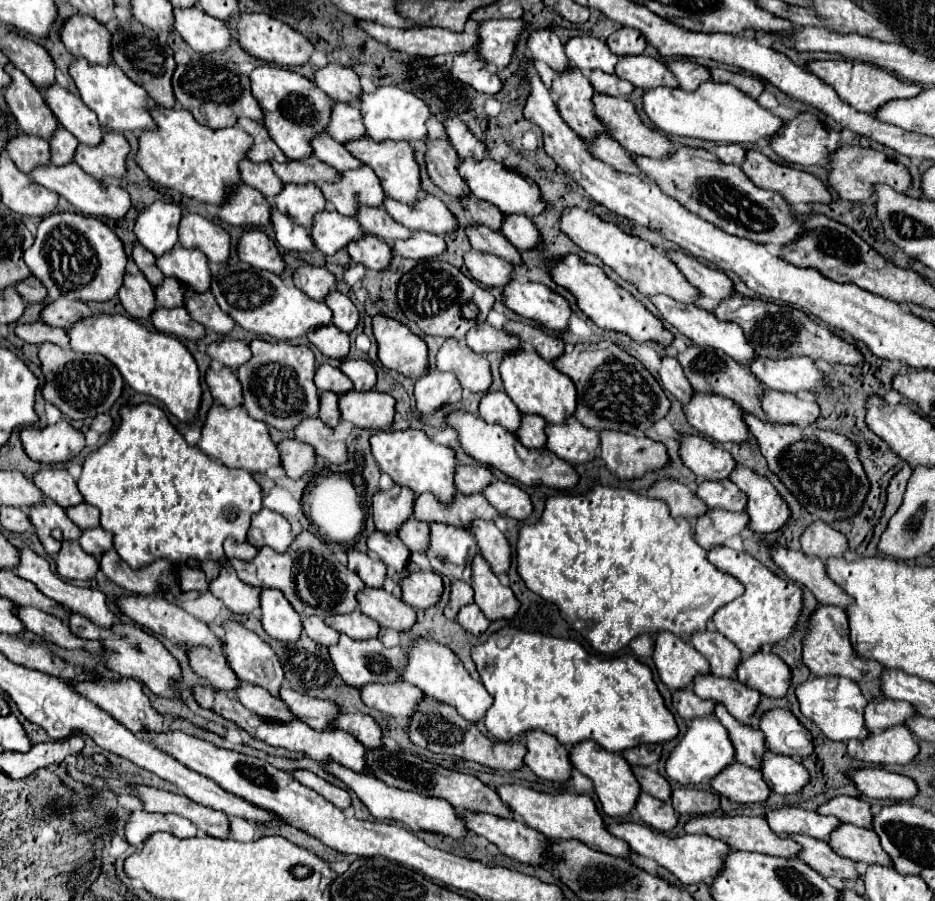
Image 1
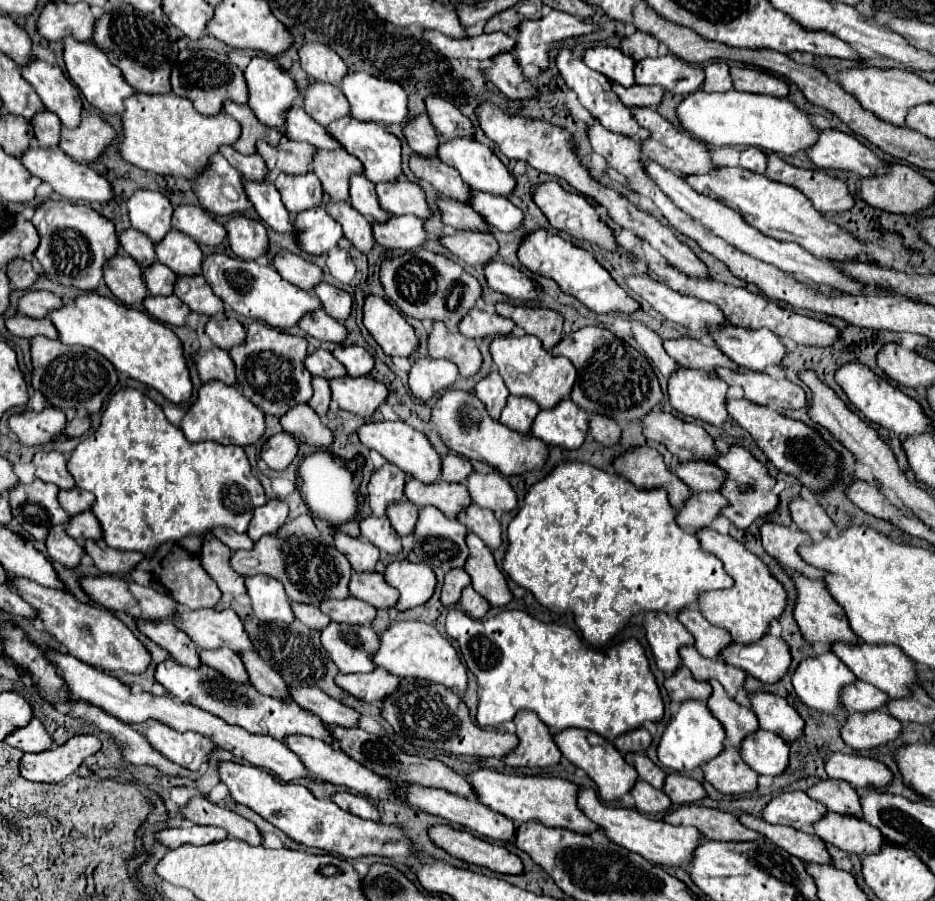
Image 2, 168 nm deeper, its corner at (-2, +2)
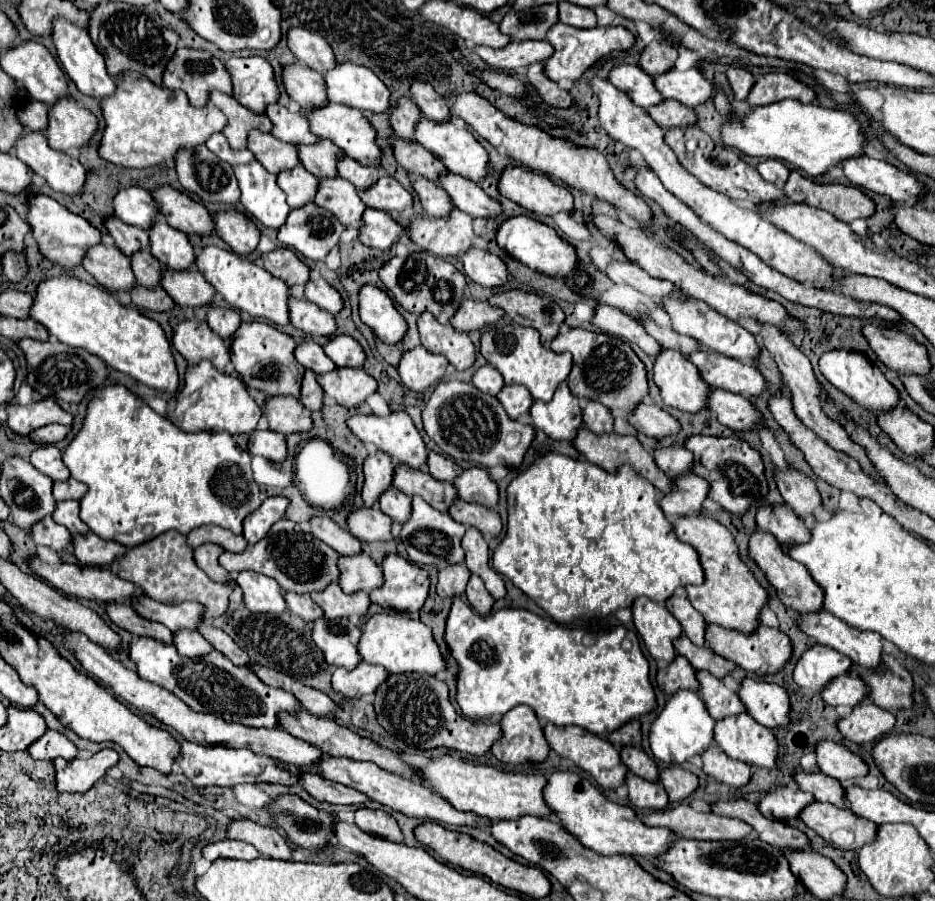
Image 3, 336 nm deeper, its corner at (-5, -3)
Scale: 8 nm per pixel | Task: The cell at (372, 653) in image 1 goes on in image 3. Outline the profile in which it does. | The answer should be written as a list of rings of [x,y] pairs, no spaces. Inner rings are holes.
[[[319,617],[313,621],[313,641],[323,651],[325,661],[335,667],[357,667],[357,663],[361,661],[361,657],[357,655],[359,635],[361,629],[345,617]]]

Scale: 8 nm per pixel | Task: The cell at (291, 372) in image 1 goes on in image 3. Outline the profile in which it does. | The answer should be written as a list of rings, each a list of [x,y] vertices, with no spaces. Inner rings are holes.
[[[263,321],[241,323],[231,337],[231,363],[247,387],[259,389],[267,395],[293,395],[301,393],[301,371],[305,371],[295,359],[295,341]]]

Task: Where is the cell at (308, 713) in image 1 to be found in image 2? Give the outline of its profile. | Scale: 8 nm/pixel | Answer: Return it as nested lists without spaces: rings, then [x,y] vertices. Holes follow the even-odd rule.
[[[246,654],[246,658],[242,658],[242,662],[250,674],[252,686],[260,694],[266,694],[276,700],[290,698],[288,684],[282,680],[282,676],[276,670],[272,670],[266,662],[262,662],[262,658],[258,654]]]

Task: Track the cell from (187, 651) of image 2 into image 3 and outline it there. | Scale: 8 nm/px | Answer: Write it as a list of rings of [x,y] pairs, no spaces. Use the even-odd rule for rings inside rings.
[[[119,601],[105,603],[105,611],[107,611],[109,619],[117,627],[121,627],[121,629],[137,635],[137,637],[151,635],[153,639],[159,639],[163,643],[171,643],[173,641],[173,633],[167,627],[161,627],[161,623],[149,623],[147,619],[141,619],[133,611],[133,607],[129,607],[127,603],[119,603]]]

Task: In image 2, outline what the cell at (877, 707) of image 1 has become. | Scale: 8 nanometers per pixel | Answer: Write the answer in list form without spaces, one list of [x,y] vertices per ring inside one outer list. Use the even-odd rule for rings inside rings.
[[[856,680],[854,684],[846,686],[844,694],[842,694],[842,702],[848,710],[860,712],[860,714],[868,714],[868,712],[876,712],[876,710],[886,710],[888,704],[888,696],[886,692],[868,686],[866,682]]]

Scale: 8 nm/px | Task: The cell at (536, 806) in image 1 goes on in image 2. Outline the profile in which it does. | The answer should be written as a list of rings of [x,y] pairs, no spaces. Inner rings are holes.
[[[476,770],[468,774],[476,792],[478,802],[492,808],[494,812],[504,814],[516,824],[536,820],[544,826],[566,828],[578,834],[590,834],[592,830],[600,830],[594,822],[590,822],[582,810],[578,808],[578,790],[580,786],[562,780],[562,778],[542,778],[542,776],[508,776],[494,770]]]

